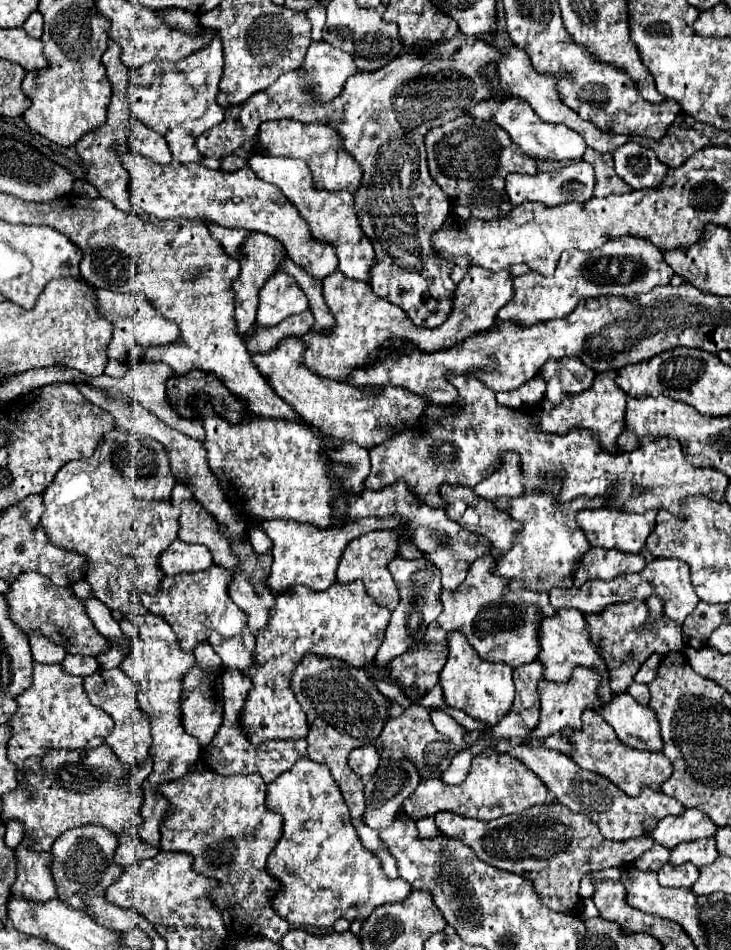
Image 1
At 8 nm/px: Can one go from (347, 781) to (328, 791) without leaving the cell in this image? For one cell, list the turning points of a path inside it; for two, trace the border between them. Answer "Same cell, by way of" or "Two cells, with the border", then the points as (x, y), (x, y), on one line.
Two cells, with the border (309, 757), (311, 760), (326, 764), (329, 767), (337, 786), (339, 786), (343, 793), (343, 798), (346, 800), (350, 810), (351, 822), (353, 823)

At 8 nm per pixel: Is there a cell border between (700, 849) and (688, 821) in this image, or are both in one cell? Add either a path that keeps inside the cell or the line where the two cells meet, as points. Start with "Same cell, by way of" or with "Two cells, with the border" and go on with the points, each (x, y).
Two cells, with the border (671, 850), (673, 850), (673, 848), (678, 847), (678, 845), (682, 844), (683, 842), (690, 842), (700, 840), (701, 838), (714, 837)

